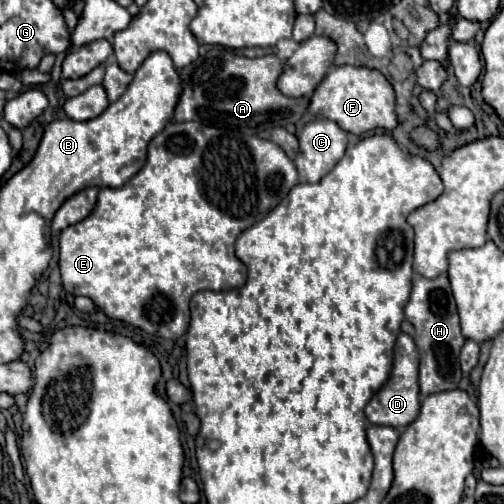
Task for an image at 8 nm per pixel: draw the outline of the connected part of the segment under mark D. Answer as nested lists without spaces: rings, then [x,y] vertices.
[[[400,332],[394,348],[394,368],[388,378],[388,382],[372,396],[372,400],[366,404],[366,418],[370,424],[384,424],[392,428],[404,428],[408,426],[420,412],[420,388],[418,388],[418,350],[414,340]]]

